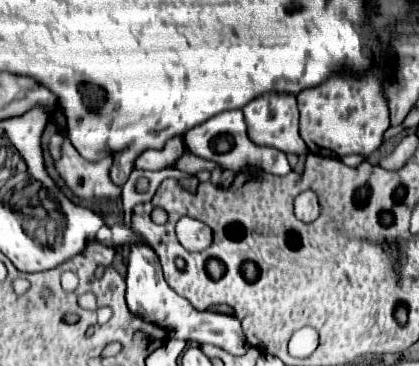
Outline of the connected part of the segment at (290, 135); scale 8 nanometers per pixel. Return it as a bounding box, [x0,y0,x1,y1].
[242,91,308,155]

